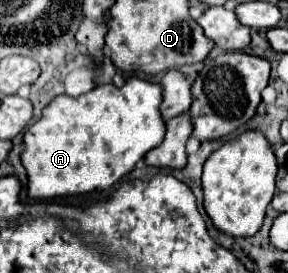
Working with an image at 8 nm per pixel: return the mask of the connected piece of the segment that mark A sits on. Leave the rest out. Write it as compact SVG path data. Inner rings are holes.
M131 77L125 81L121 89L113 83L99 85L85 95L55 97L45 109L43 117L27 129L23 135L25 149L21 153L21 163L27 171L27 185L31 199L53 199L53 197L71 197L71 195L87 195L87 193L103 193L113 189L121 177L131 173L145 157L147 151L161 145L165 135L165 121L161 119L161 85L143 81L139 77Z

